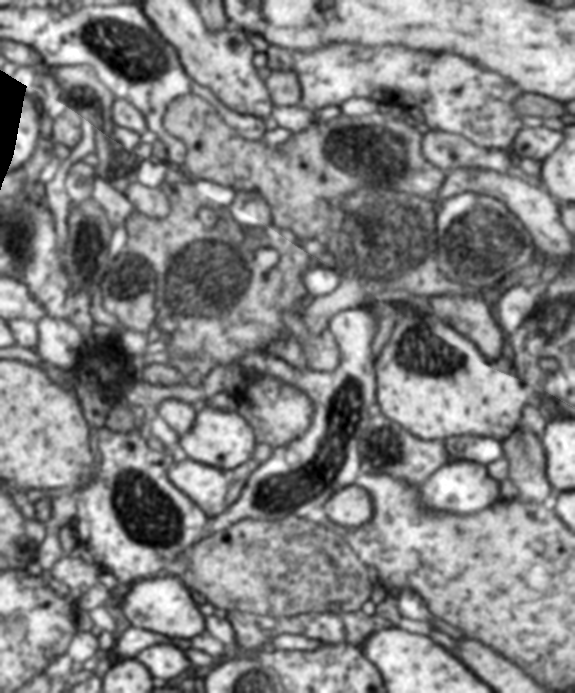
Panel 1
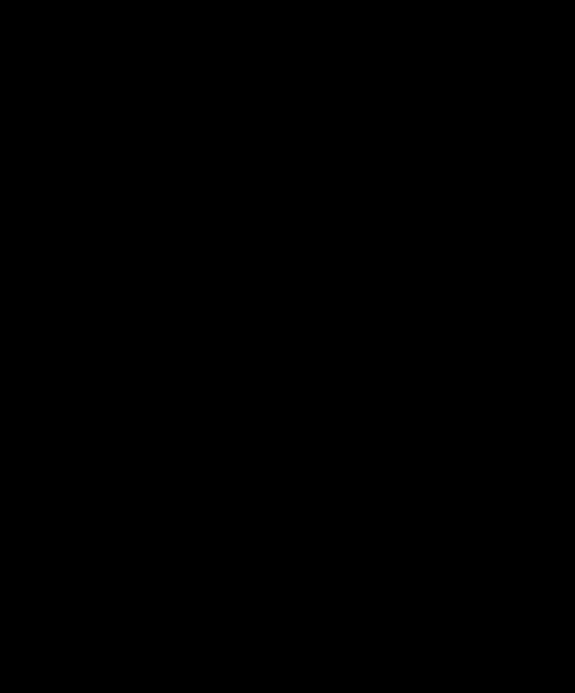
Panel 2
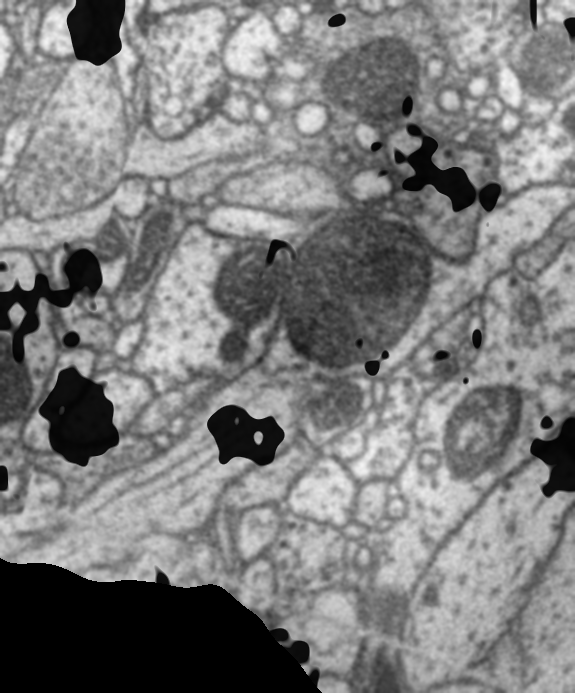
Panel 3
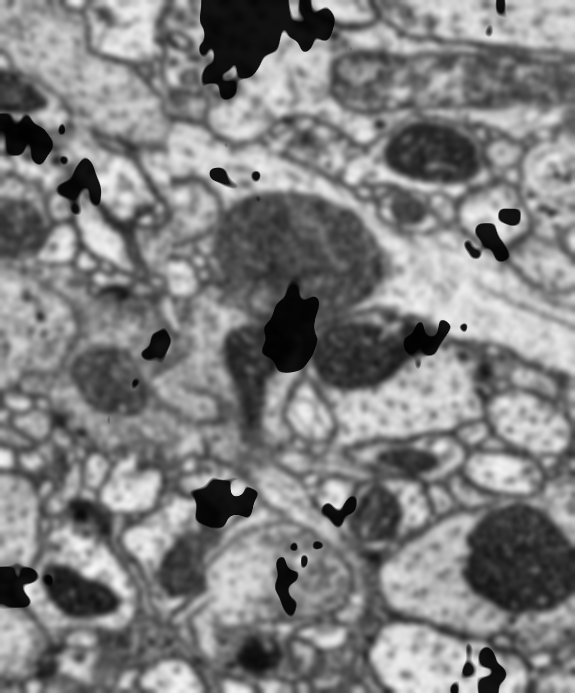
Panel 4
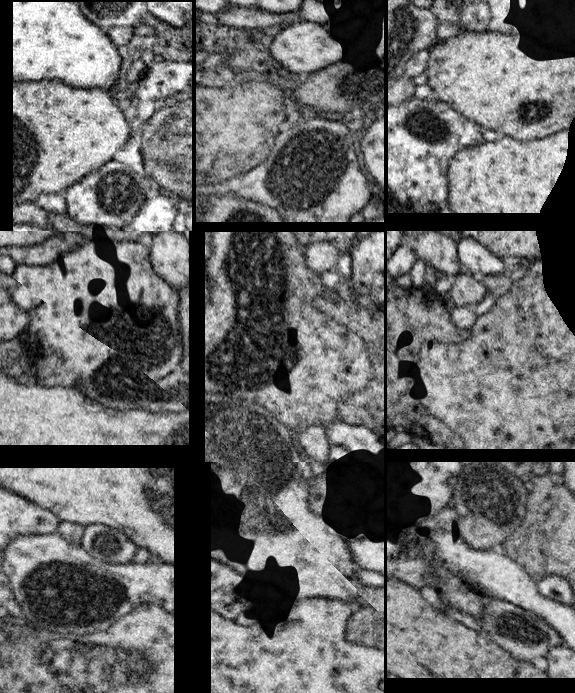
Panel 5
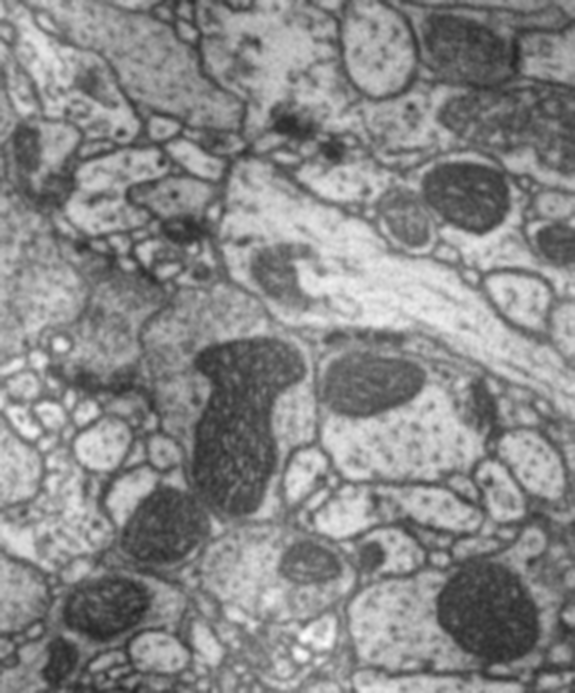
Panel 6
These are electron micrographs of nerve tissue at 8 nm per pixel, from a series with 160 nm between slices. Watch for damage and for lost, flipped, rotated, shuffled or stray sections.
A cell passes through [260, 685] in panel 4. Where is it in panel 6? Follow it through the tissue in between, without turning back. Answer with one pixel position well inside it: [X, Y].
[143, 684]

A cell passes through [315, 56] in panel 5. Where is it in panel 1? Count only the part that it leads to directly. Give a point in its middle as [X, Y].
[160, 605]

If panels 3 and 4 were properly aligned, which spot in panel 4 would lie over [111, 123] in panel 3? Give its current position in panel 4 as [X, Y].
[225, 561]

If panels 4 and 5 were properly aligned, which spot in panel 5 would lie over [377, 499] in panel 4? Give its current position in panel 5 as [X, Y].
[124, 214]

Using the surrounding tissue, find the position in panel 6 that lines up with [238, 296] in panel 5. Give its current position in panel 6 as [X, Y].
[259, 427]

